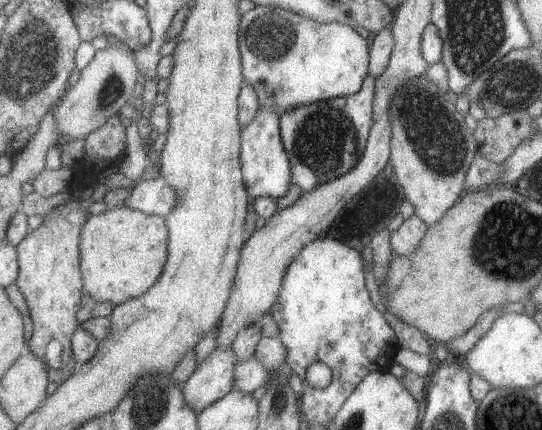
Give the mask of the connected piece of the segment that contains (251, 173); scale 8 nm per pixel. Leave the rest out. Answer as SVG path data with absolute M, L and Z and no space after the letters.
M264 108L250 126L243 128L242 164L251 198L279 200L294 184L294 168L282 136L282 114L274 108Z

